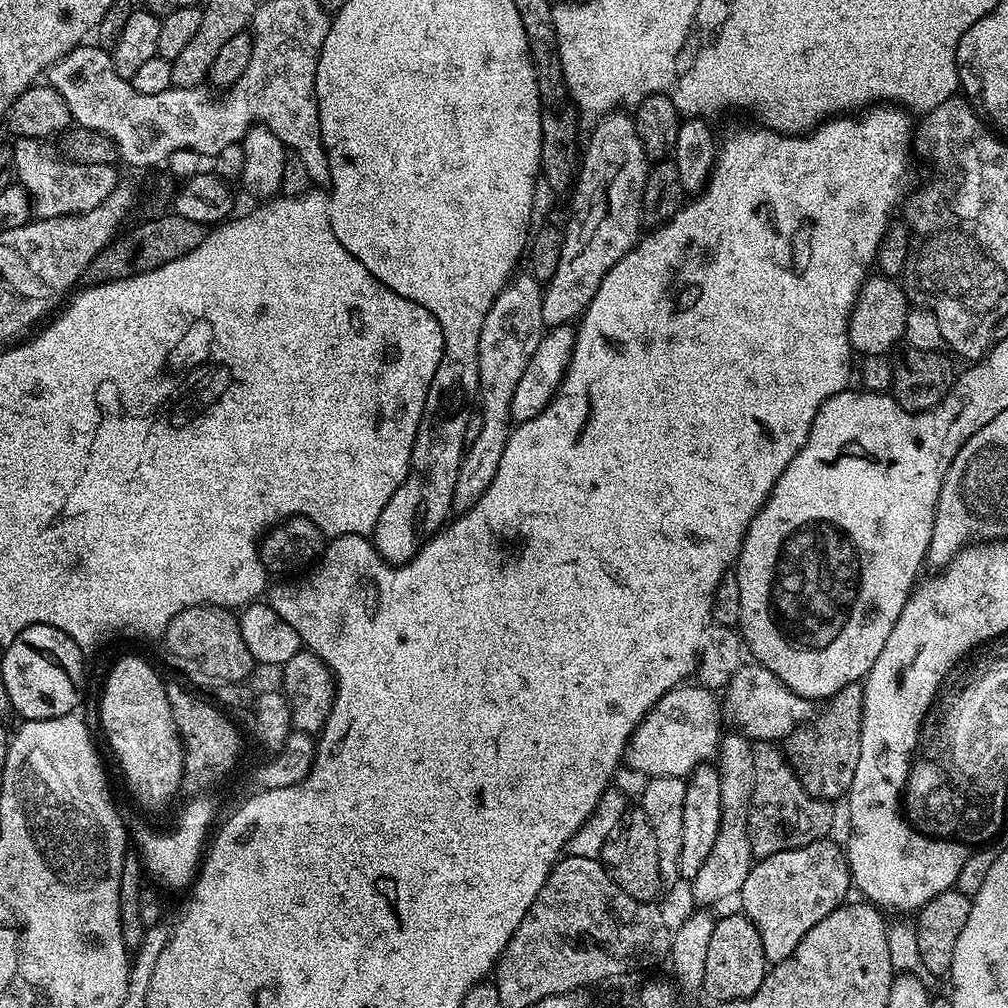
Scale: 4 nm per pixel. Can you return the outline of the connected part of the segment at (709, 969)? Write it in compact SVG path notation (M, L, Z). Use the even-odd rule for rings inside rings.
M743 914L719 917L714 926L714 934L710 934L710 947L706 950L703 995L708 995L713 1002L750 998L750 994L762 986L769 967L754 922L750 922Z

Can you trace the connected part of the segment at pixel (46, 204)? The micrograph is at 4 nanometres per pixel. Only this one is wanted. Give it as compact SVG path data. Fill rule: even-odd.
M20 138L11 145L12 166L14 169L15 179L19 187L23 188L30 197L30 208L39 219L50 220L59 216L80 216L86 210L94 210L118 186L116 180L116 168L111 164L106 166L94 166L93 164L79 164L68 159L67 156L56 152L51 148L51 143L45 142L40 138Z

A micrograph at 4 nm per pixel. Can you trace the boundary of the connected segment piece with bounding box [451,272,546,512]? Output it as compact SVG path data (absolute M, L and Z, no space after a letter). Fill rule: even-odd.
M531 273L521 274L515 275L500 292L482 324L482 335L479 339L480 395L477 430L479 424L480 428L473 440L471 437L459 470L456 471L451 507L458 512L472 506L494 480L512 429L515 387L518 386L519 379L525 373L526 366L546 331L542 318L544 296L541 281L532 277Z

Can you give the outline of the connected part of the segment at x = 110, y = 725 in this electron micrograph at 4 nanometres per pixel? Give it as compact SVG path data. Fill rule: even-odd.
M124 656L112 669L108 672L108 677L104 680L104 693L100 696L100 724L104 727L104 732L108 735L108 744L112 747L112 752L116 755L116 760L120 763L120 768L124 771L124 780L128 783L128 788L132 791L131 799L135 801L141 809L148 808L164 808L172 800L172 795L176 791L181 791L183 782L183 746L180 742L180 731L176 729L176 723L172 717L170 710L170 702L168 701L168 688L166 684L160 681L158 673L152 669L152 664L148 660L143 660L140 656Z

